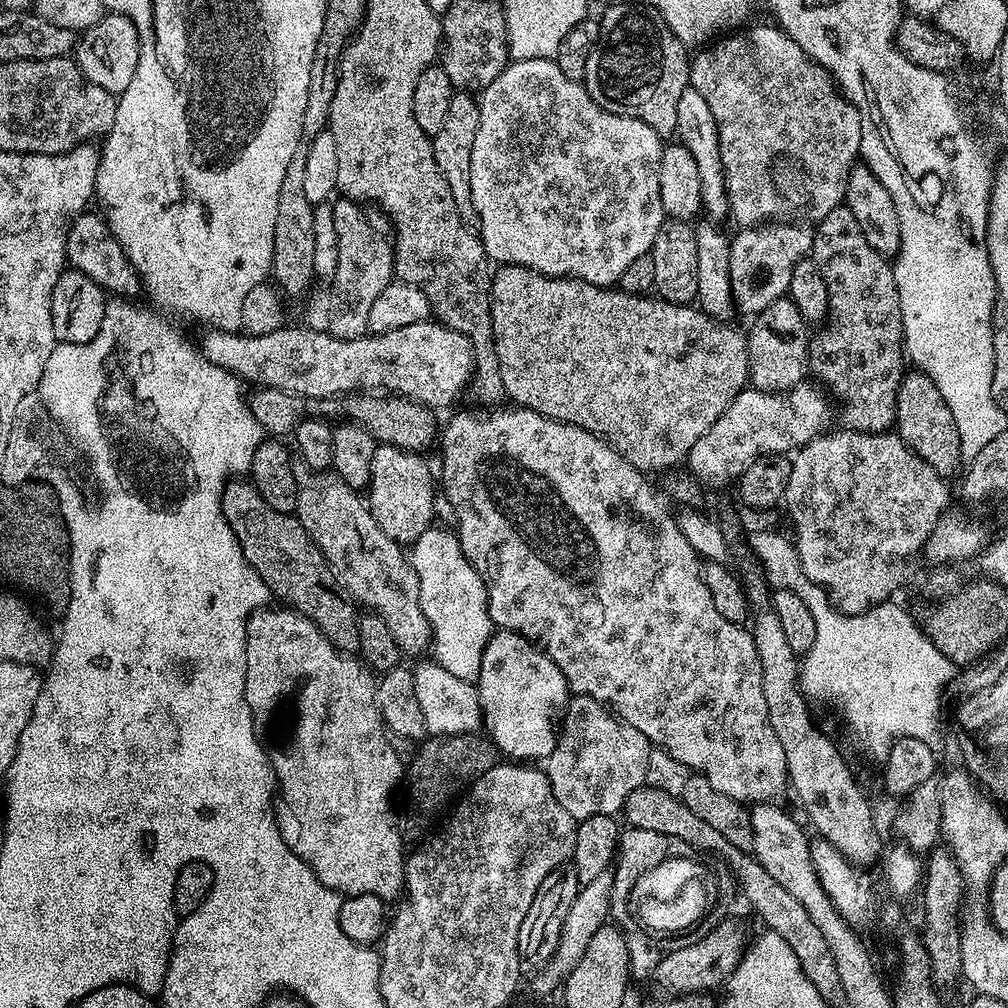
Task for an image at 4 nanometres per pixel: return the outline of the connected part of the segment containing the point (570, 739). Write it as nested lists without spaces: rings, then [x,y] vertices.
[[[573,695],[565,706],[558,725],[554,750],[546,757],[550,790],[554,790],[554,798],[558,798],[562,810],[566,810],[566,814],[570,814],[578,822],[594,814],[616,816],[623,813],[626,798],[634,790],[645,785],[648,779],[648,759],[652,750],[653,745],[649,744],[642,730],[634,730],[634,726],[621,720],[615,712],[605,708],[594,698]]]

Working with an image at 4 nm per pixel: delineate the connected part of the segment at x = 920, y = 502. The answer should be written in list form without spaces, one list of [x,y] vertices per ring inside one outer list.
[[[829,431],[827,434],[817,436],[815,440],[804,445],[803,448],[799,449],[791,457],[792,469],[790,470],[790,482],[784,491],[782,504],[783,507],[788,507],[788,516],[792,519],[793,533],[791,532],[791,535],[794,537],[798,562],[802,562],[802,570],[806,574],[806,578],[810,578],[810,582],[814,582],[819,588],[823,588],[827,592],[828,597],[831,598],[832,603],[841,612],[864,612],[874,604],[891,601],[895,597],[892,595],[903,586],[904,579],[908,576],[908,563],[919,552],[921,555],[922,549],[927,545],[930,534],[936,528],[936,523],[938,523],[941,516],[945,515],[947,508],[944,507],[948,504],[949,481],[945,477],[940,476],[938,470],[934,470],[934,466],[930,466],[922,458],[918,458],[918,454],[914,454],[914,450],[910,450],[906,446],[906,442],[902,442],[902,438],[897,436],[895,431],[839,431]]]

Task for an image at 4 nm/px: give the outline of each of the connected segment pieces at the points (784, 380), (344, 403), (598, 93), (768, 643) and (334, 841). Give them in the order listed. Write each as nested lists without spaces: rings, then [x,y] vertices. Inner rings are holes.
[[[790,299],[775,300],[766,306],[751,321],[752,329],[747,329],[748,337],[748,379],[751,387],[760,388],[763,392],[788,392],[794,386],[805,383],[810,372],[808,363],[808,345],[810,343],[810,328],[804,323],[798,306]]]
[[[257,387],[256,392],[251,393],[250,407],[252,409],[252,417],[263,426],[265,433],[271,434],[276,438],[284,438],[295,429],[301,420],[305,419],[306,413],[315,414],[320,418],[333,418],[332,416],[340,416],[336,418],[347,418],[351,423],[361,424],[366,431],[374,437],[380,444],[389,444],[395,448],[403,448],[405,452],[419,453],[420,448],[424,448],[428,443],[435,441],[438,436],[438,424],[436,428],[437,413],[431,408],[427,408],[425,404],[419,404],[416,400],[409,400],[406,396],[397,396],[395,394],[344,394],[339,398],[325,398],[323,400],[305,399],[303,396],[295,396],[293,392],[283,392],[277,388]]]
[[[612,4],[605,10],[604,16],[599,17],[599,22],[600,40],[590,58],[586,58],[586,74],[582,81],[590,98],[614,114],[646,122],[646,126],[650,126],[662,138],[671,137],[678,122],[678,98],[682,98],[682,90],[690,86],[689,49],[666,24],[640,6],[631,8],[628,4]]]
[[[755,563],[752,564],[744,568],[742,589],[750,607],[750,631],[762,662],[762,694],[766,694],[766,714],[770,718],[770,726],[774,726],[774,734],[778,734],[778,742],[782,742],[782,750],[786,750],[790,792],[804,807],[819,839],[833,844],[857,866],[872,864],[875,860],[877,863],[882,856],[882,847],[876,824],[872,821],[872,804],[864,797],[863,790],[848,769],[839,746],[826,733],[820,732],[819,726],[812,721],[808,704],[804,701],[805,693],[800,686],[798,653],[790,650],[786,633],[782,631],[782,622],[778,622],[778,614],[774,614],[773,589],[765,580],[763,571],[758,570]]]
[[[265,606],[260,609],[259,612],[253,612],[251,616],[248,617],[248,625],[246,626],[246,702],[250,706],[252,711],[252,718],[256,721],[257,725],[261,729],[264,728],[268,731],[268,740],[266,736],[266,747],[268,749],[268,759],[272,761],[272,771],[274,773],[275,783],[284,791],[284,796],[288,799],[288,804],[292,807],[292,812],[296,815],[296,844],[294,840],[294,851],[300,859],[305,860],[307,864],[312,868],[312,873],[316,875],[322,883],[324,883],[328,888],[334,889],[336,892],[343,894],[344,896],[357,896],[358,894],[374,894],[379,900],[385,902],[391,902],[392,899],[395,901],[397,897],[404,892],[404,865],[406,863],[406,851],[404,852],[404,847],[406,847],[405,841],[402,839],[402,828],[398,823],[398,812],[392,809],[392,795],[396,792],[396,787],[401,787],[402,777],[405,775],[406,768],[402,763],[398,754],[390,748],[389,742],[386,740],[385,734],[385,722],[383,717],[380,716],[379,706],[376,702],[376,690],[377,681],[374,679],[373,673],[369,671],[367,667],[353,653],[344,652],[338,646],[334,646],[334,642],[330,642],[330,638],[326,638],[326,634],[322,634],[322,630],[318,630],[318,626],[310,618],[306,618],[301,612],[296,611],[295,608],[291,606],[276,606],[280,608],[272,608],[273,606]]]

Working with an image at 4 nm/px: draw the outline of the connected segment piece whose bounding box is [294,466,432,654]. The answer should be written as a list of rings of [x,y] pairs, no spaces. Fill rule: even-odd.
[[[300,466],[296,468],[294,515],[308,531],[310,538],[332,567],[332,572],[347,588],[349,596],[365,609],[378,613],[382,622],[390,626],[390,634],[394,634],[401,653],[420,652],[423,648],[425,651],[429,647],[432,631],[426,622],[426,614],[422,614],[422,602],[418,598],[418,574],[412,568],[412,561],[406,555],[405,549],[390,539],[386,530],[378,526],[378,522],[374,522],[374,514],[368,509],[365,497],[359,491],[353,490],[335,471],[313,470],[307,466]]]

